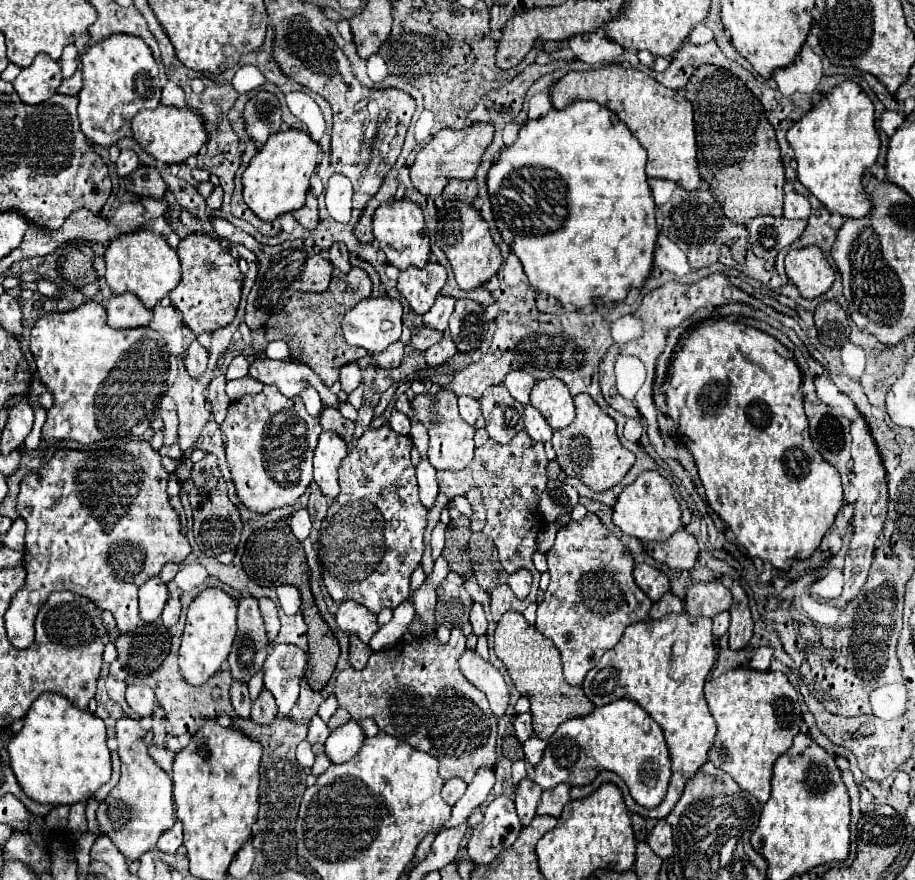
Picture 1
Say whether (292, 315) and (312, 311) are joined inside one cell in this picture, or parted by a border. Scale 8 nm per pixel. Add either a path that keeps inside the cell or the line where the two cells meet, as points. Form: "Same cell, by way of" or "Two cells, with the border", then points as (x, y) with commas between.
Same cell, by way of (302, 313)

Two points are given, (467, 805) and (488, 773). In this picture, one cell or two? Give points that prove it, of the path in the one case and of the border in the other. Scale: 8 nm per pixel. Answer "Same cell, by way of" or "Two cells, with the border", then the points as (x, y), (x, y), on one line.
Same cell, by way of (480, 790)

